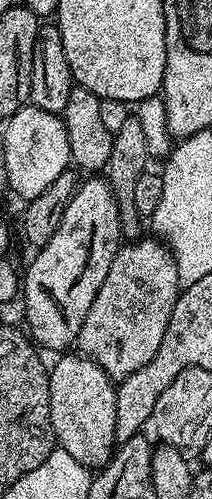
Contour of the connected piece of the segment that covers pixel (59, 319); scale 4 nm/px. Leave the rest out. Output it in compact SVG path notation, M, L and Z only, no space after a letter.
M94 175L86 179L90 181L83 180L79 184L68 207L64 207L60 227L56 227L52 239L48 239L45 247L33 254L35 257L31 259L30 266L24 269L24 280L20 285L20 301L21 304L26 304L25 328L35 346L43 350L46 348L66 351L77 342L80 327L92 307L92 299L96 299L96 291L100 291L104 275L108 275L108 267L112 267L112 259L124 241L114 192L110 190L109 180L102 178L101 181L100 178L101 176Z

